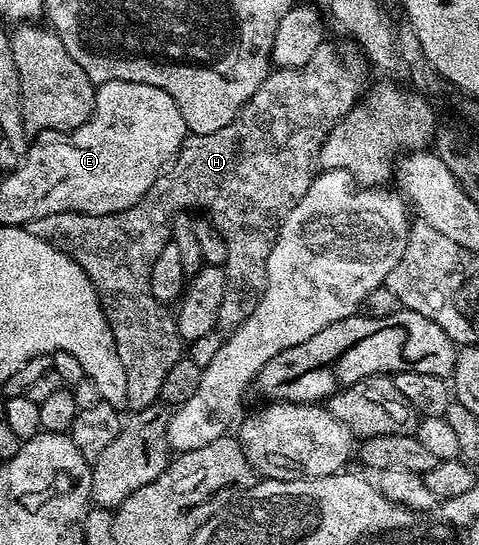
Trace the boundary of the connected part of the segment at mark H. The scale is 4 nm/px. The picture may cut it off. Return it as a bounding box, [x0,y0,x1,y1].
[29,43,360,410]

